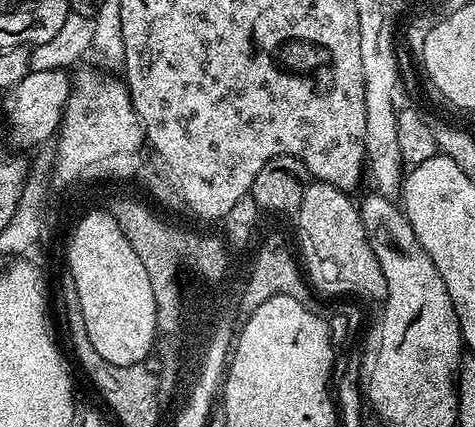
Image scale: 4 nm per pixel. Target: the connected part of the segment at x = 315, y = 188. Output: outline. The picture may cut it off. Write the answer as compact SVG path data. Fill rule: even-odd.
M308 183L297 213L303 252L307 255L305 268L311 271L312 281L320 280L323 284L332 284L339 292L356 292L382 302L387 299L385 274L381 274L381 262L377 262L377 254L373 254L373 246L369 246L359 209L351 198L332 184Z

